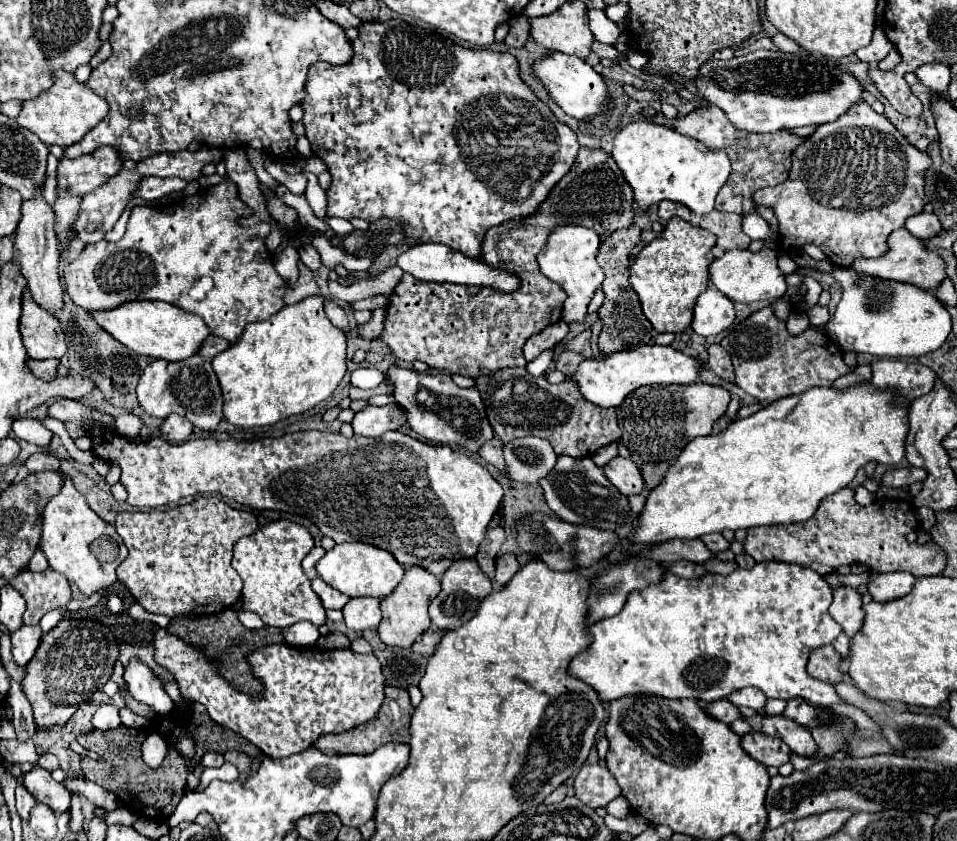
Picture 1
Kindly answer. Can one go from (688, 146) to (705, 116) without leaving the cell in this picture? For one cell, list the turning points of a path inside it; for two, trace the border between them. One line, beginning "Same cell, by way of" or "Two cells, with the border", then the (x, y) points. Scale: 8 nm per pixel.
Two cells, with the border (671, 124), (678, 133), (695, 137), (706, 147), (718, 148), (728, 154), (731, 161), (731, 173), (726, 184), (720, 189), (716, 197), (715, 208)

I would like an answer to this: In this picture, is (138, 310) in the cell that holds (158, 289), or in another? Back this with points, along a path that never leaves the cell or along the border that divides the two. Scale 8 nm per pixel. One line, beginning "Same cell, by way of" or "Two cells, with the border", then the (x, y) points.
Two cells, with the border (99, 311), (114, 309), (115, 306), (123, 305), (128, 301), (158, 300), (176, 305), (176, 307), (190, 313)

